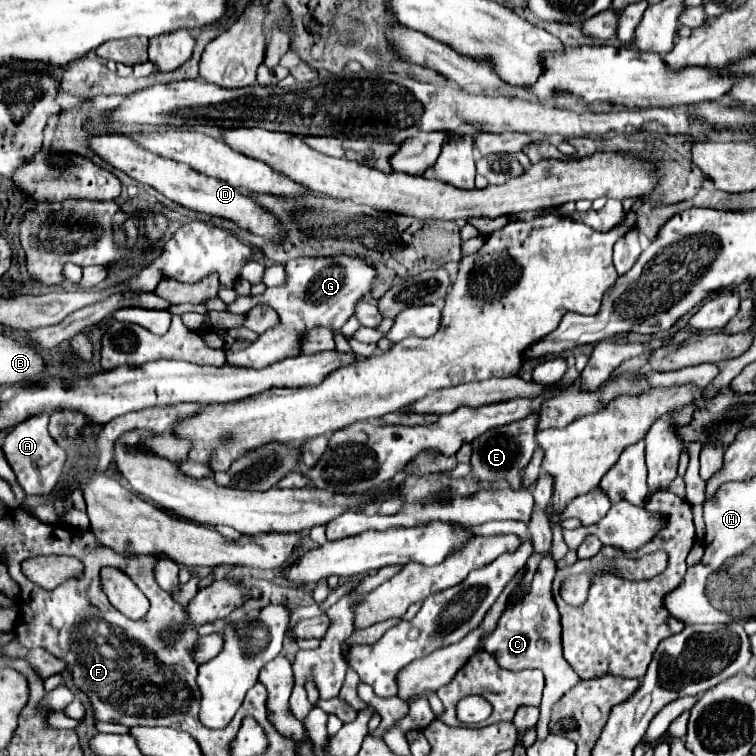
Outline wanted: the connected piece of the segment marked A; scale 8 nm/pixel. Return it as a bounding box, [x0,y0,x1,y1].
[2,413,66,493]

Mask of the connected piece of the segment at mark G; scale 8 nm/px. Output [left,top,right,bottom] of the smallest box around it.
[226,257,374,369]

